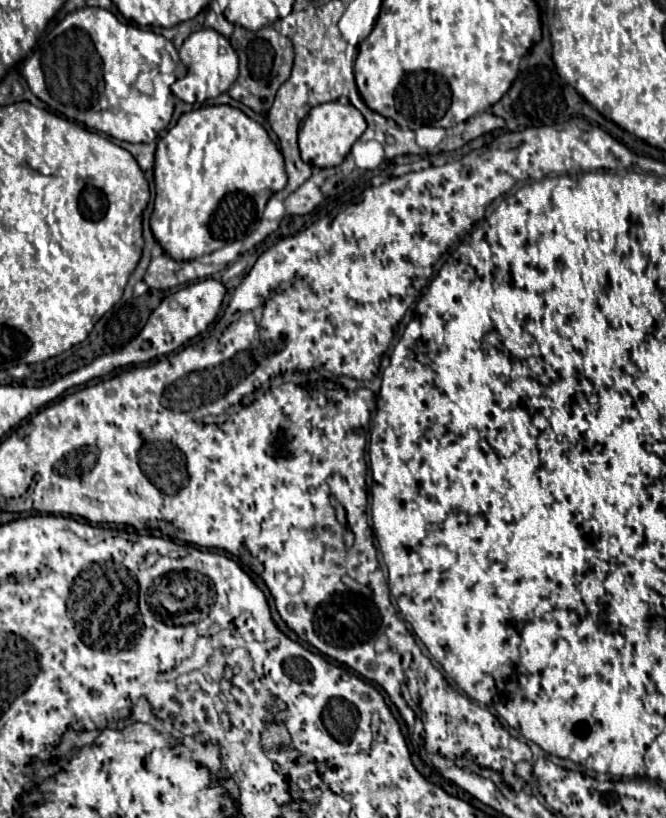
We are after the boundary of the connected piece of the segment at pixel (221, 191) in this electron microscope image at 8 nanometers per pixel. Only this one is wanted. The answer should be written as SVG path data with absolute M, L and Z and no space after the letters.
M225 104L185 112L157 142L151 232L173 260L195 260L255 230L267 200L285 184L283 156L259 122Z

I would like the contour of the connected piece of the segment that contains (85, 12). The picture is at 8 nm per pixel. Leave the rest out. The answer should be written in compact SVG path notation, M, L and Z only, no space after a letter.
M87 6L67 14L61 24L41 38L31 56L25 60L23 76L31 92L53 112L59 112L65 118L85 124L87 128L103 132L115 140L139 144L153 142L171 122L175 98L170 87L186 73L178 58L177 49L167 38L149 30L141 30L133 24L123 24L105 8Z

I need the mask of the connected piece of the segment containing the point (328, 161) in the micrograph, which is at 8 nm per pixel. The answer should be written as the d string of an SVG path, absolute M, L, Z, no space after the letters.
M325 102L311 108L309 116L305 118L298 132L298 146L301 148L303 162L309 166L319 166L319 168L339 166L349 154L355 140L365 132L365 128L367 124L363 114L351 104L343 106L339 102Z

